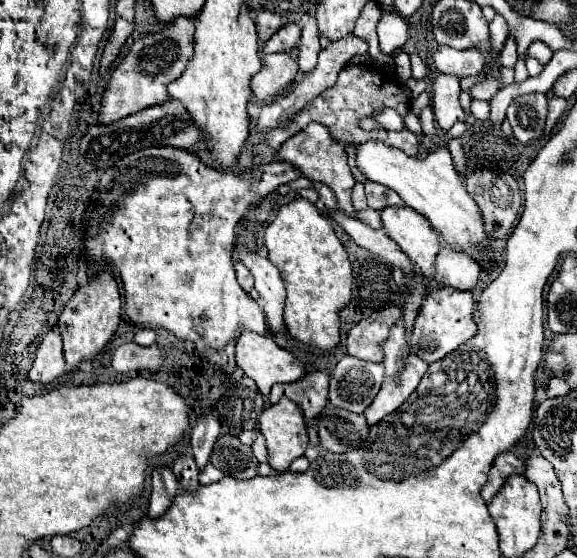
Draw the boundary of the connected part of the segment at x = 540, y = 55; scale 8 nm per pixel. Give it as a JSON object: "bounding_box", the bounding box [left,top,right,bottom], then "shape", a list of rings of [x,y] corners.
{"bounding_box":[528,42,552,64],"shape":[[[534,42],[534,44],[528,48],[528,56],[534,56],[534,58],[538,58],[542,64],[546,64],[546,62],[552,58],[552,50],[550,50],[544,42]]]}

